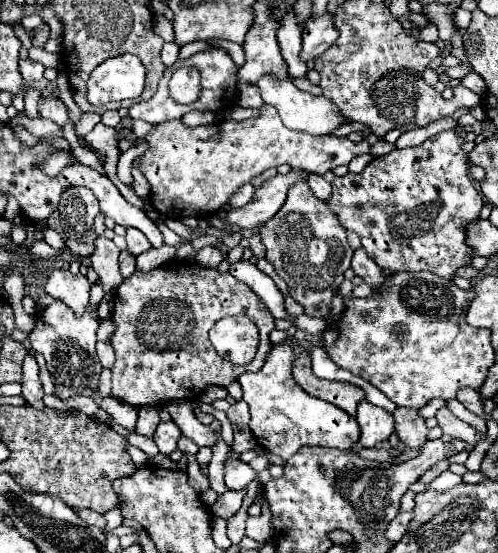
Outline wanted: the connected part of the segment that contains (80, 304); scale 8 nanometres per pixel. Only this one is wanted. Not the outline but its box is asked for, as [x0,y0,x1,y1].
[44,269,90,315]

